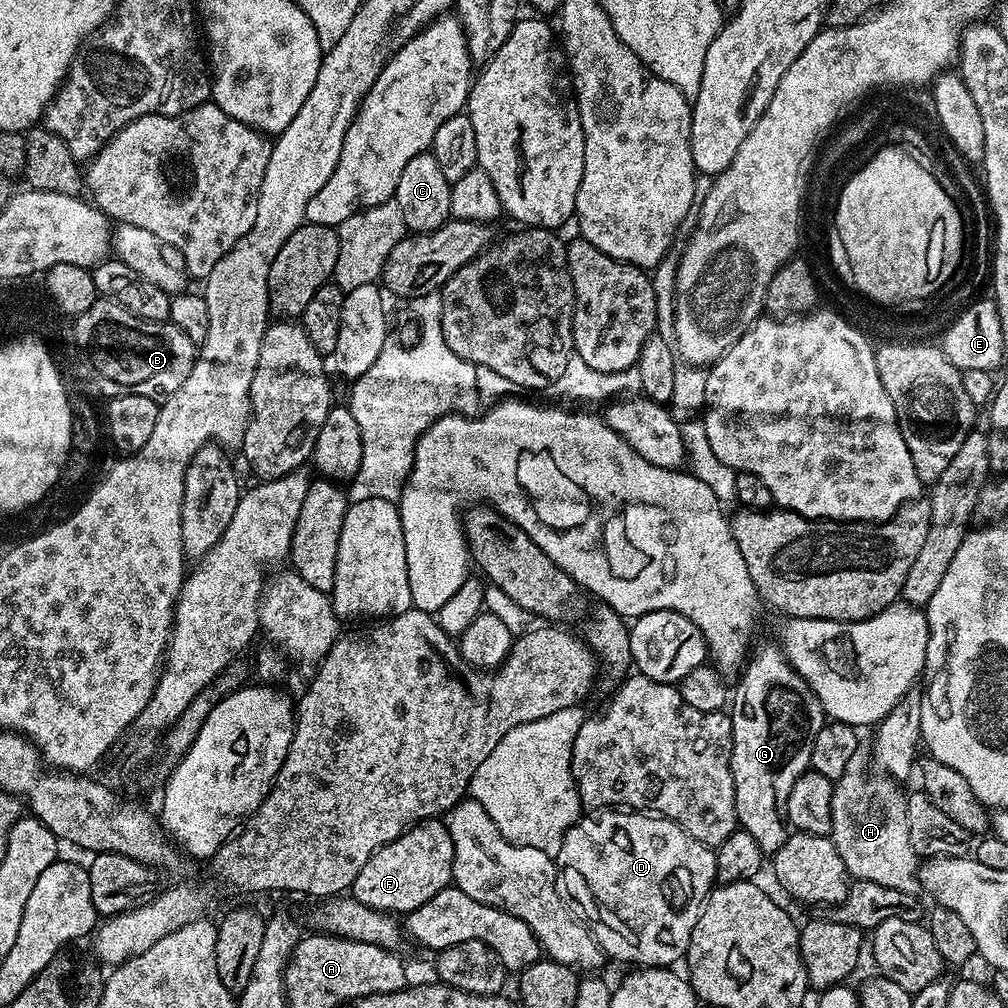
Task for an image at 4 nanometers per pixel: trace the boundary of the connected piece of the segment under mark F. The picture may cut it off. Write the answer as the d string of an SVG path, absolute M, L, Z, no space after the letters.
M443 819L421 820L402 833L394 842L382 846L358 870L350 889L352 899L358 900L379 912L407 914L418 910L422 902L430 902L434 894L452 884L454 842Z

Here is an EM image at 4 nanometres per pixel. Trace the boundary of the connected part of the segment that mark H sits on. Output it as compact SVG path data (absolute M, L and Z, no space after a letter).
M858 750L850 766L835 781L830 804L832 841L849 877L878 882L890 890L915 893L920 888L918 857L910 846L910 826L906 822L908 796L891 776L868 773L869 757Z

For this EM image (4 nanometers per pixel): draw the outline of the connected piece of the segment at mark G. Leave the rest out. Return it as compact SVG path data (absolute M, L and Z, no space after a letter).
M768 644L751 653L750 659L743 665L744 677L740 685L735 685L734 695L730 700L732 718L732 777L736 791L736 818L739 827L754 842L758 842L765 854L774 854L787 841L790 835L781 801L776 801L776 792L786 794L794 786L796 779L803 772L809 771L814 750L814 738L818 730L826 723L822 702L810 690L808 683L796 673L796 665L784 657L783 647Z

